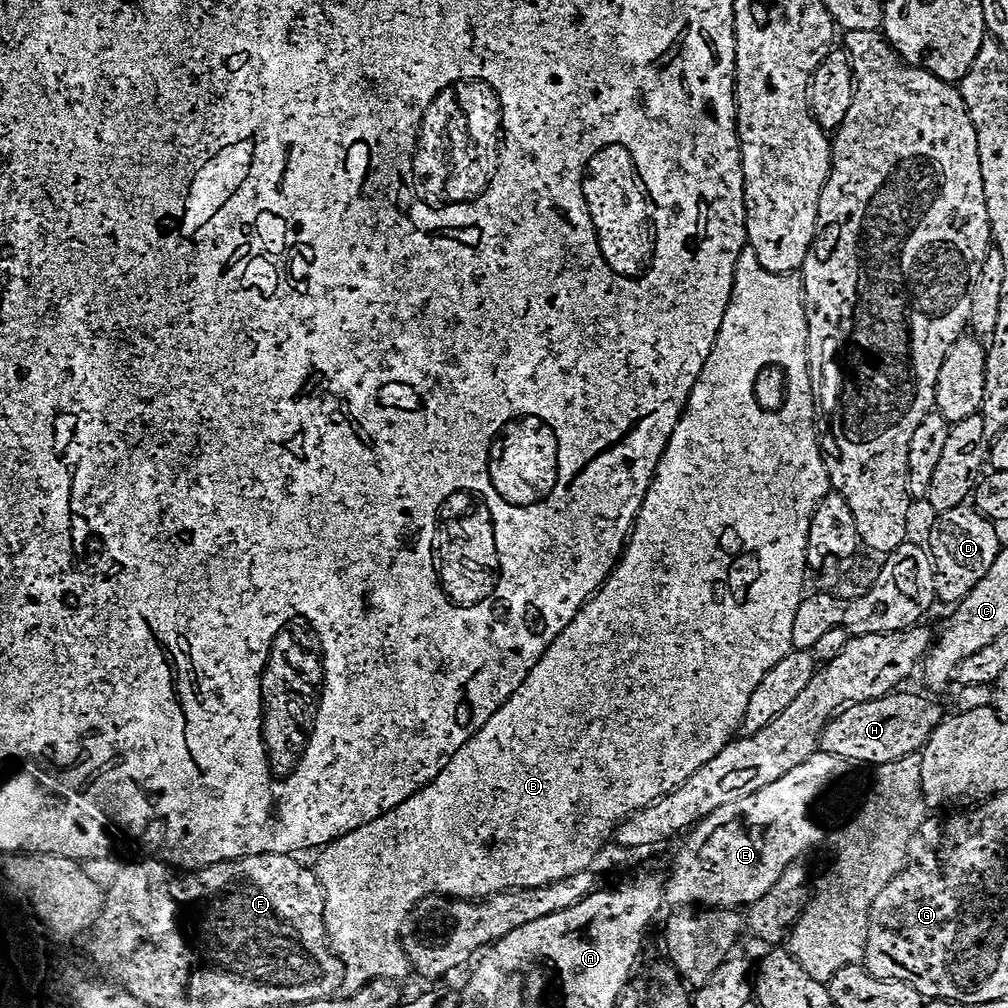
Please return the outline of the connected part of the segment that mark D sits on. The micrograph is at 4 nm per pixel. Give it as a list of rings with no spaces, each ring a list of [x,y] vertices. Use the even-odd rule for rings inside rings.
[[[959,504],[945,512],[935,513],[932,525],[928,528],[926,547],[932,560],[934,590],[939,603],[955,606],[960,603],[978,582],[994,566],[994,558],[1000,553],[1002,541],[996,533],[997,525],[982,515],[975,506]]]

